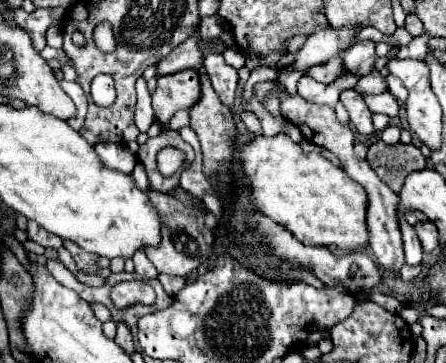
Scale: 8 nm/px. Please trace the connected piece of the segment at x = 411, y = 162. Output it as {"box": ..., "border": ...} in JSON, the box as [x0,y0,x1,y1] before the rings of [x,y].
{"box":[367,141,425,193],"border":[[[375,141],[367,151],[367,163],[397,193],[407,171],[425,167],[425,157],[415,145],[387,145],[383,141]]]}

